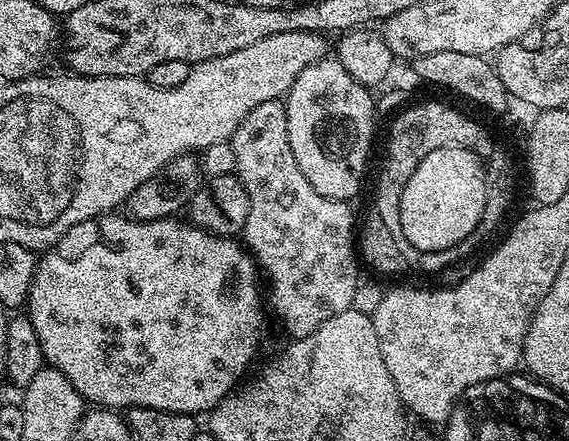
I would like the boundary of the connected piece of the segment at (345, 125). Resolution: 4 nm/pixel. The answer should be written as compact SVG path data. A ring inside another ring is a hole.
M326 58L309 64L299 78L289 88L284 97L287 114L287 134L291 142L291 154L303 170L303 178L315 186L321 196L332 200L352 201L352 196L361 188L361 179L365 176L365 163L369 160L369 147L373 144L373 95L370 89L364 88L335 58Z

